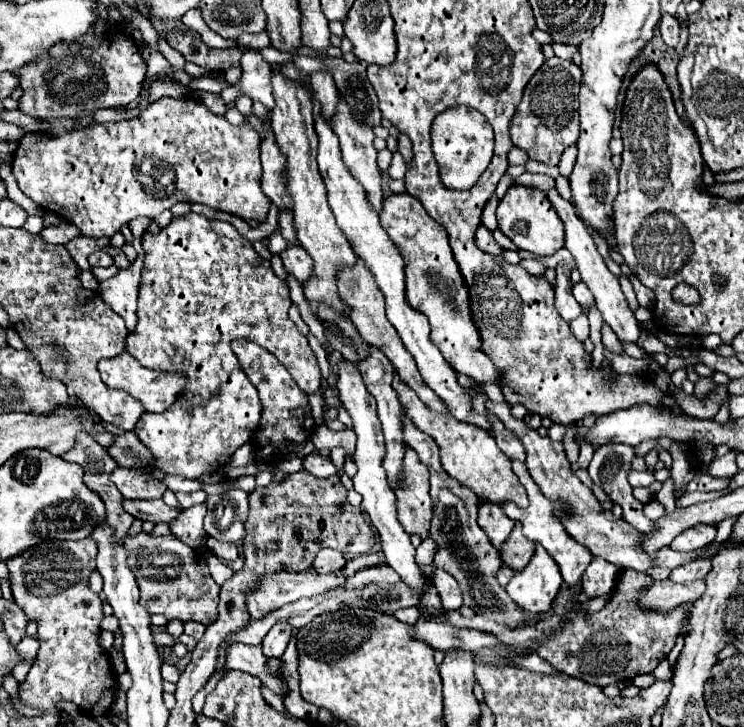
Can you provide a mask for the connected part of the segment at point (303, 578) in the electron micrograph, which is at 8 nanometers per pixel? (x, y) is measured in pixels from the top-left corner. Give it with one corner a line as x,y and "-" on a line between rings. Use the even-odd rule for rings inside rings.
273,573
259,579
257,589
249,589
247,593
247,611
251,619
265,617
269,609
279,609
287,603
293,603
301,597
313,597
319,593
327,593
337,585
343,585
345,577
339,573
319,575
319,573

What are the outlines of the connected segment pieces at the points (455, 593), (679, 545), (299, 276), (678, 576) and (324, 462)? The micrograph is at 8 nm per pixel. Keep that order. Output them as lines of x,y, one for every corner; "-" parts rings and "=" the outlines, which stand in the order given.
437,569
433,583
437,585
437,593
439,593
439,599
441,599
441,607
443,609
453,611
453,609
459,609
463,605
461,589
459,589
457,581
447,571
=
695,525
691,529
685,529
685,533
677,535
669,547
675,551
693,551
699,547
707,547
715,539
715,535
717,531
711,525
=
289,245
283,253
281,253
281,261
283,267
289,275
293,275
299,283
309,281
309,277
313,275
313,259
305,253
305,249
301,247
293,247
=
689,561
681,567
675,567
669,575
673,583
687,583
695,579
703,579
711,569
711,561
=
311,453
305,459
305,469
317,477
331,477
337,473
337,467
331,463
331,457
323,457
319,453

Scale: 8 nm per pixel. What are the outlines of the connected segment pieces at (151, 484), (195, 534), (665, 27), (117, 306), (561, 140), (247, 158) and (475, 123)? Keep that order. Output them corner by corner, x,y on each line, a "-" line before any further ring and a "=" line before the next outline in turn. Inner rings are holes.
115,467
109,479
117,485
125,499
161,499
167,491
167,485
161,479
137,469
131,471
=
195,505
193,509
181,511
177,521
169,525
171,535
175,535
179,541
183,541
189,547
205,547
207,533
203,529
203,517
205,517
207,505
=
663,15
661,17
661,23
659,23
659,31
661,31
661,37
663,37
663,41
665,41
665,45
669,45
669,47
675,47
677,43
679,43
679,21
675,19
675,17
671,17
671,15
=
135,261
129,269
119,271
115,277
99,285
101,299
123,317
127,329
133,333
137,327
137,285
139,285
141,265
=
559,57
547,59
527,83
523,99
511,121
511,139
515,147
529,153
529,159
557,165
563,151
579,139
579,83
581,69
573,61
=
159,99
153,105
149,105
139,117
131,119
131,121
119,121
119,123
103,123
103,125
91,125
87,129
81,131
71,131
67,135
49,135
49,133
27,133
21,141
19,147
13,155
13,175
19,183
19,189
33,199
41,209
55,213
59,217
63,217
65,221
73,223
75,227
79,227
83,231
85,237
111,237
113,233
117,233
121,229
121,225
129,223
135,217
149,217
155,219
159,213
163,213
165,209
171,209
175,203
187,201
187,203
201,203
201,205
209,205
213,209
219,211
227,211
231,215
237,215
241,219
257,219
257,221
265,221
267,213
269,213
269,199
263,195
261,191
261,161
259,161
259,143
261,137
259,133
253,129
253,125
249,121
243,121
241,125
231,125
225,117
215,115
213,111
209,111
201,101
197,99
=
451,107
439,113
431,125
431,149
439,165
443,185
449,189
469,189
475,185
493,157
493,129
479,111
469,107

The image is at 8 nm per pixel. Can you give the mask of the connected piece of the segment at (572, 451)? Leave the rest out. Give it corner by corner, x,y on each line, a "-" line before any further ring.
569,425
569,427
567,427
567,435
565,435
565,439
563,439
563,445
565,445
567,461
575,467
577,457
579,457
579,447
577,447
577,443
573,441
573,429
577,429
577,425

